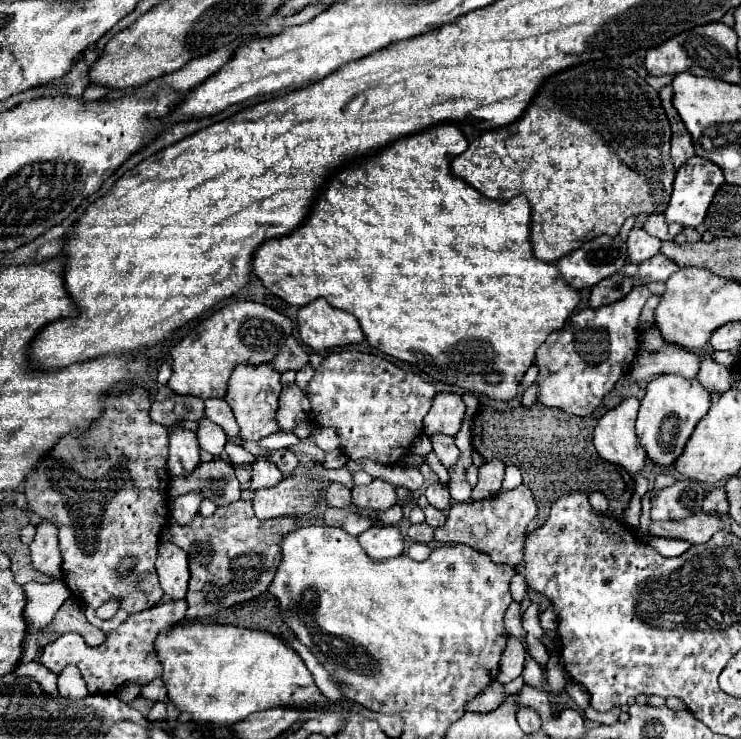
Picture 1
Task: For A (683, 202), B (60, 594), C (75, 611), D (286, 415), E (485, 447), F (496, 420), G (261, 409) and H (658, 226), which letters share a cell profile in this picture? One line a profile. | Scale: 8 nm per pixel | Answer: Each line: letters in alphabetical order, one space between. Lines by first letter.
A
B
C
D
E F
G
H

